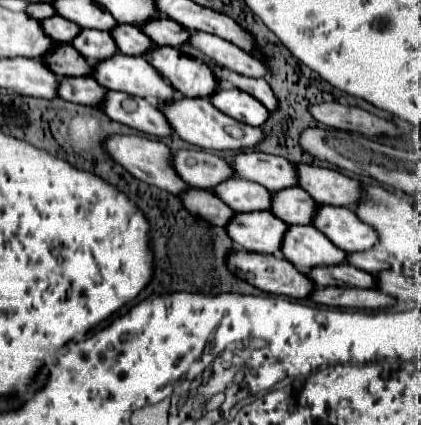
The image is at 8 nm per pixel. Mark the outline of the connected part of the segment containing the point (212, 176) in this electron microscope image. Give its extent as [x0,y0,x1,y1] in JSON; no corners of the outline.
[173,151,235,189]

